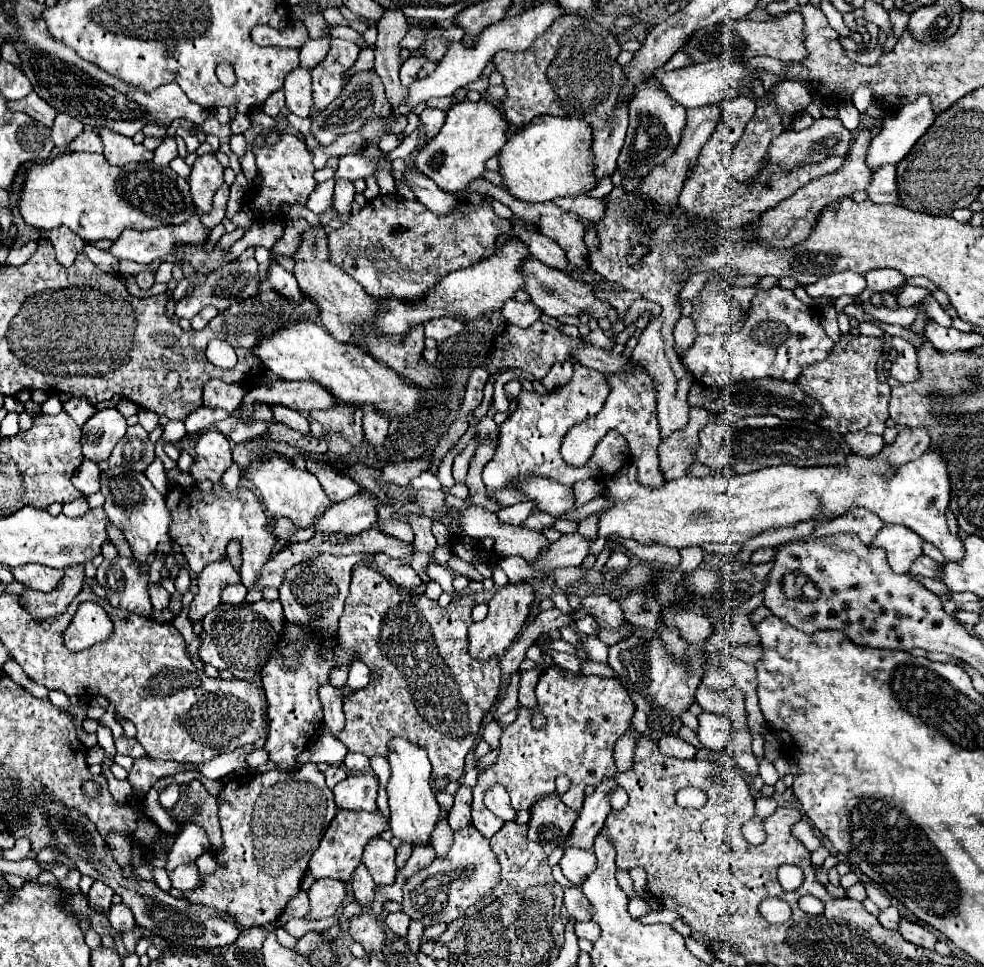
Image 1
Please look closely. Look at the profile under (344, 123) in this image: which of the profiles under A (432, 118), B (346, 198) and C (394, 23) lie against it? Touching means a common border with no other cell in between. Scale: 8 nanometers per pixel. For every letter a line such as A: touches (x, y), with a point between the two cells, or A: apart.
A: apart
B: apart
C: touches (384, 89)

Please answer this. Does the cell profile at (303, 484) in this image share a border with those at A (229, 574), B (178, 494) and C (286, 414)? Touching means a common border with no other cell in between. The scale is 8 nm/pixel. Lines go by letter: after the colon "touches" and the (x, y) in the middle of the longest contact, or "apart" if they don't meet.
A: apart
B: touches (262, 504)
C: apart

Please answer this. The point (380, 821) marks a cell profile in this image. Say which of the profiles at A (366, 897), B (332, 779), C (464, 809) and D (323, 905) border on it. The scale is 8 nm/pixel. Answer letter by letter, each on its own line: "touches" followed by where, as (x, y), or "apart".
A: touches (354, 869)
B: apart
C: apart
D: touches (331, 877)

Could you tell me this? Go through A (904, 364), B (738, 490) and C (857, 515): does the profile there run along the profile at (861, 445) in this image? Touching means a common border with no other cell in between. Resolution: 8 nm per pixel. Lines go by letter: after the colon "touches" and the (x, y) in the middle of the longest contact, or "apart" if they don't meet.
A: apart
B: touches (862, 455)
C: apart

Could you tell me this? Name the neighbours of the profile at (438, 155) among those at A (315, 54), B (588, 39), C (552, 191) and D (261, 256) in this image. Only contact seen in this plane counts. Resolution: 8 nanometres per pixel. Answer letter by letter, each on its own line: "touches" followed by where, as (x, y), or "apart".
A: apart
B: touches (503, 115)
C: touches (502, 146)
D: apart

